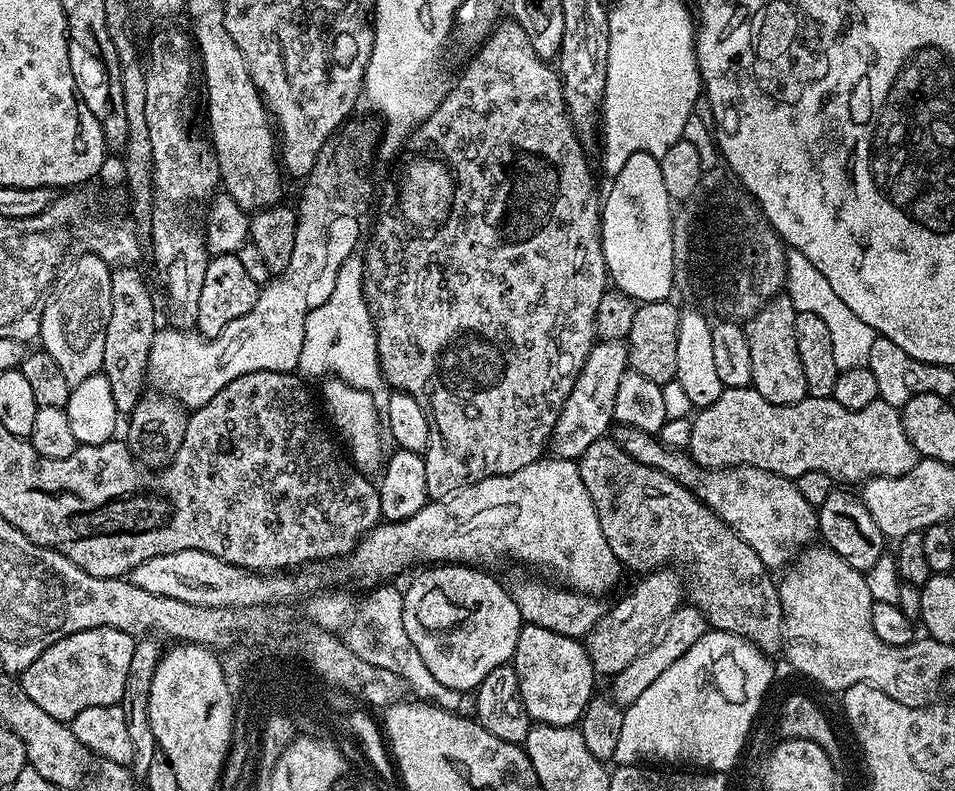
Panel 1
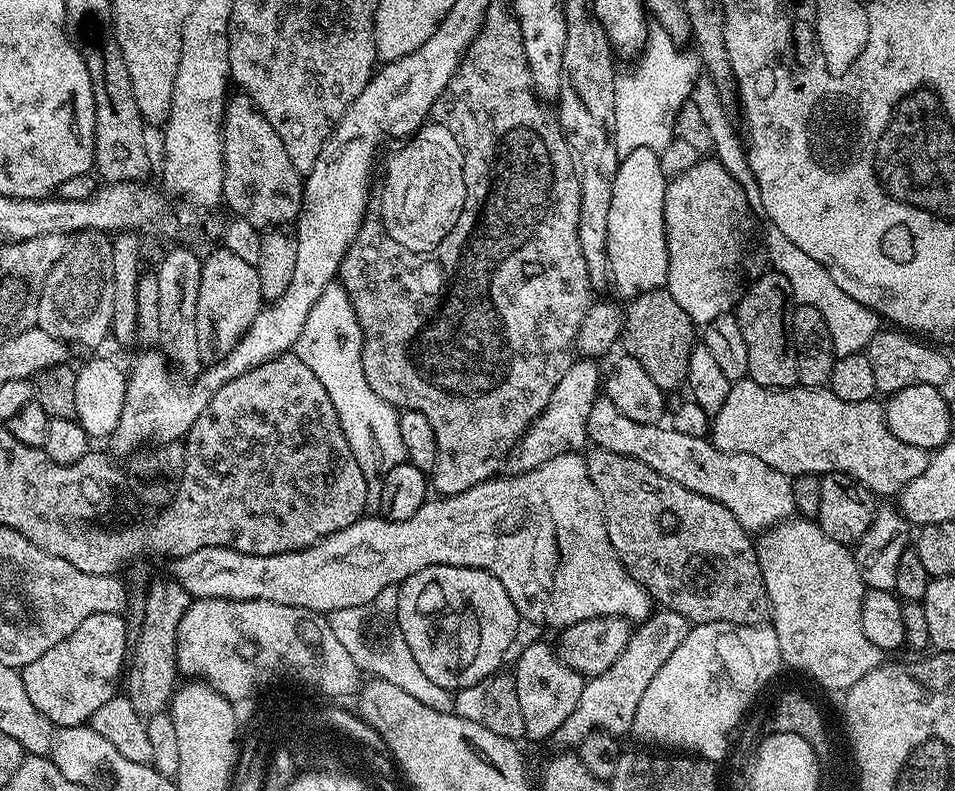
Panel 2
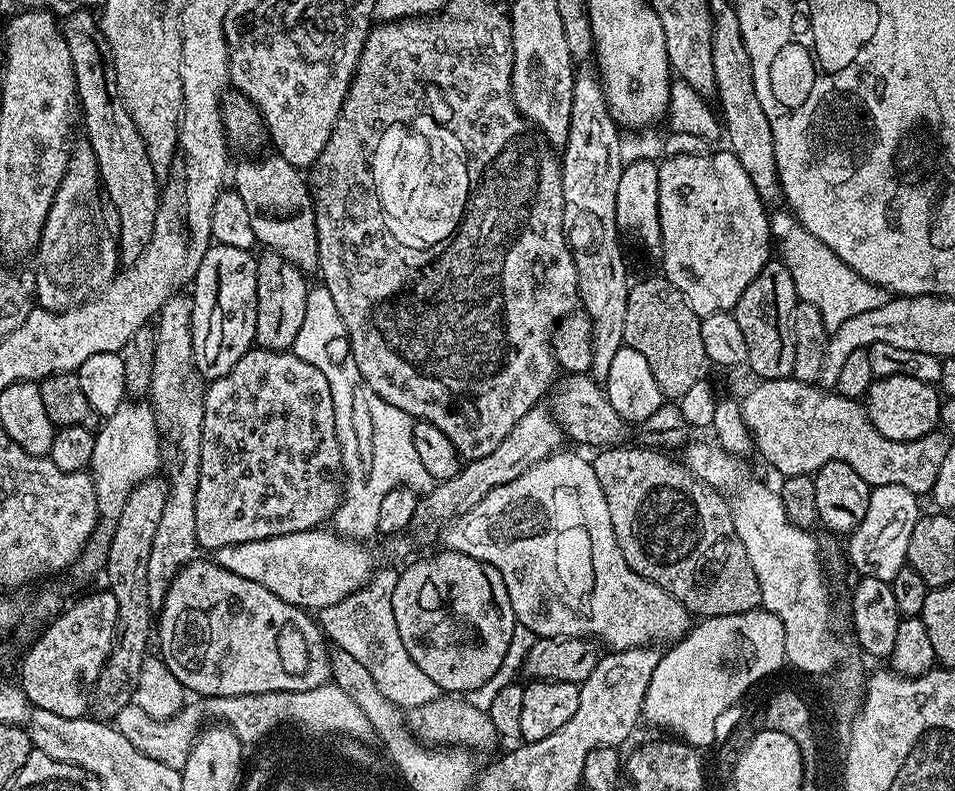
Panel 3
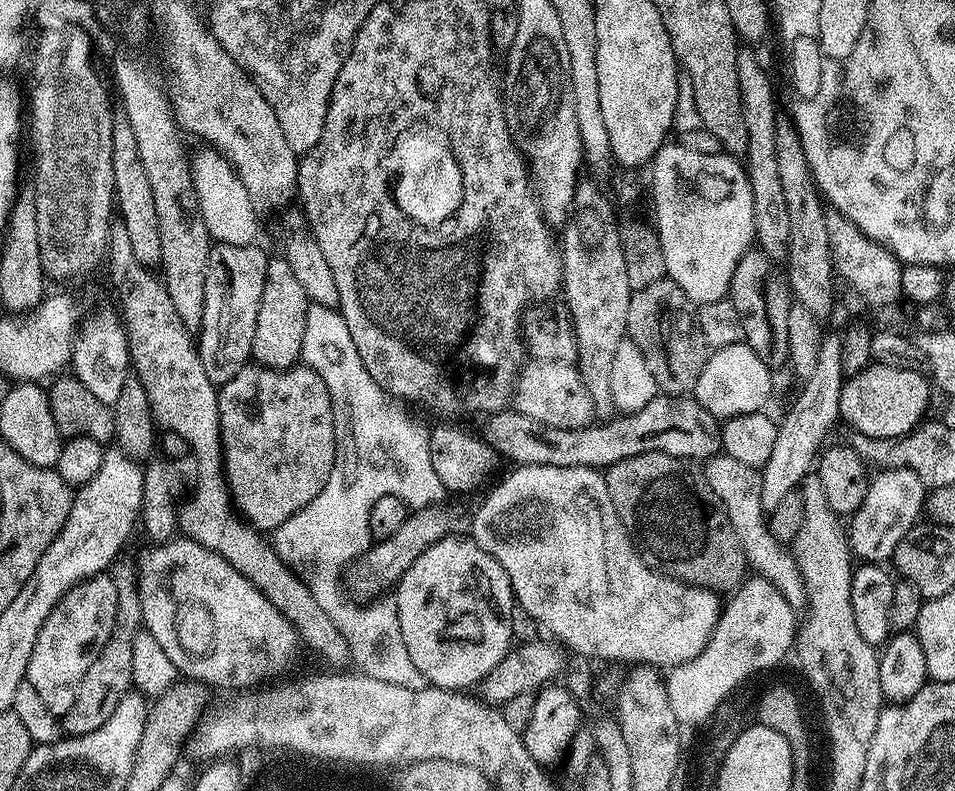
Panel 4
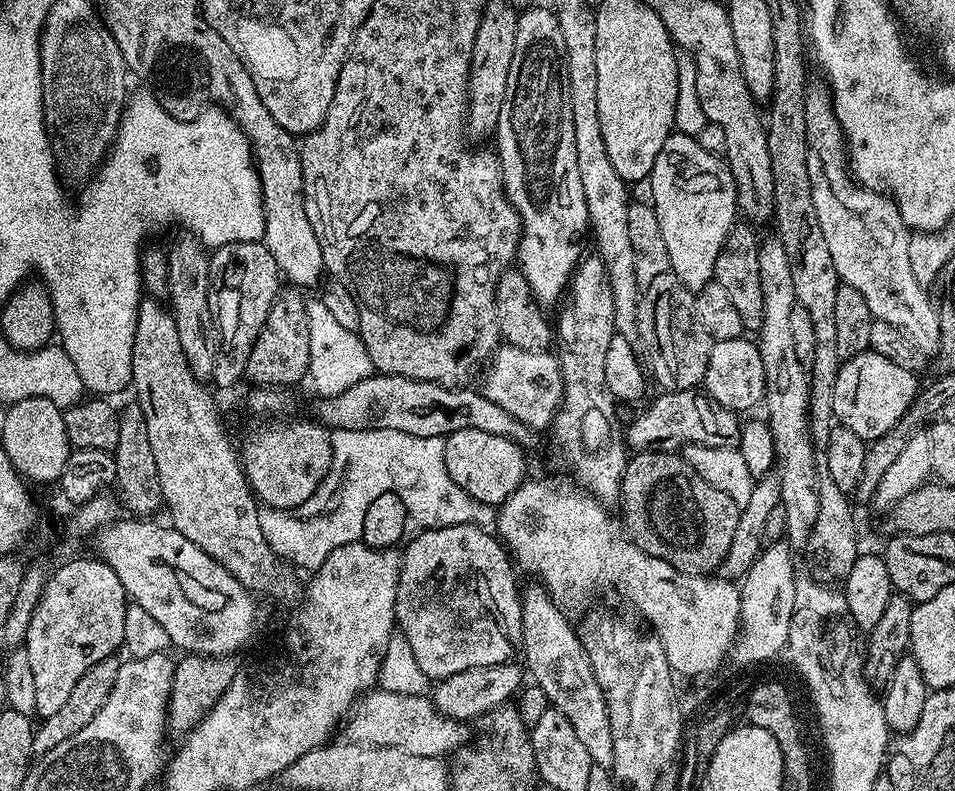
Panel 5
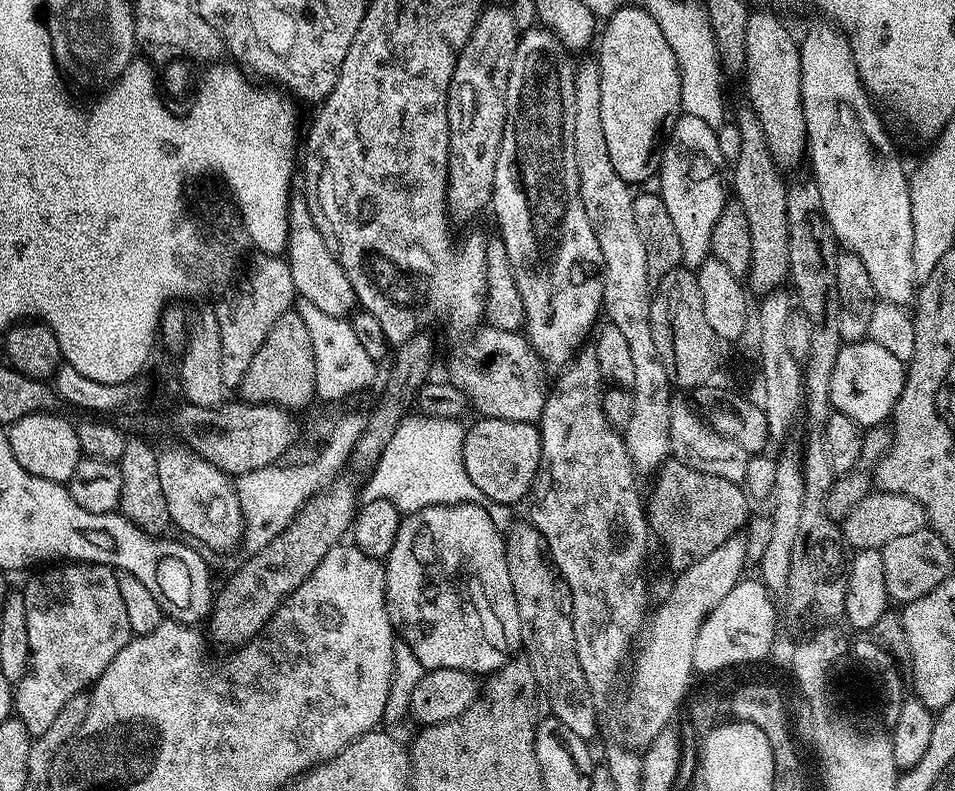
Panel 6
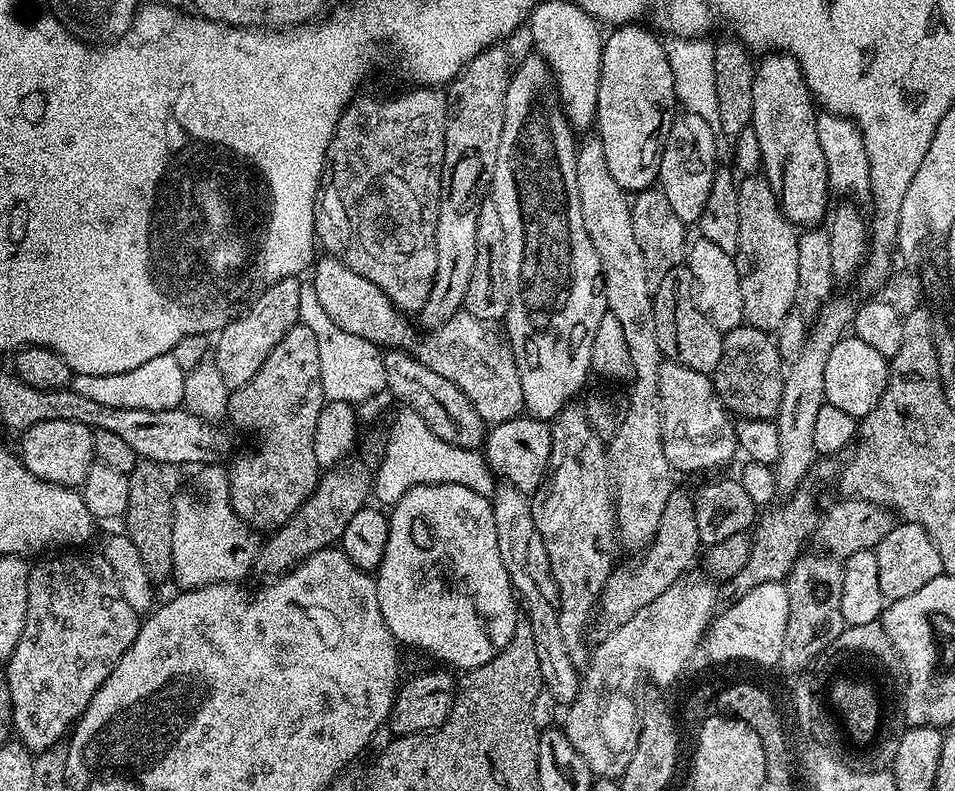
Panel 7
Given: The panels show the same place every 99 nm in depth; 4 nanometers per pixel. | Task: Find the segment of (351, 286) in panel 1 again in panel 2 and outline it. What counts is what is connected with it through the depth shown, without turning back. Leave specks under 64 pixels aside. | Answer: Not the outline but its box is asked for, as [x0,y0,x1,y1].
[294,282,406,478]

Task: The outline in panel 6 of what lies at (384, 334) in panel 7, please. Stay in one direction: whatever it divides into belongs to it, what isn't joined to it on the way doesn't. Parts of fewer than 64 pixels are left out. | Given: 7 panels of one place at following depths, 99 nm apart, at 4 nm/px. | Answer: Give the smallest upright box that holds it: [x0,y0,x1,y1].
[286,191,357,317]

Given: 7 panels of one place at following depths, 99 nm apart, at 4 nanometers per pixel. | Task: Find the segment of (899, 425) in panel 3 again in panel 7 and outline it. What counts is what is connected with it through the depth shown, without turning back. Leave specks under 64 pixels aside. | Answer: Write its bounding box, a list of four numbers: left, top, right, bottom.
[822,334,889,418]

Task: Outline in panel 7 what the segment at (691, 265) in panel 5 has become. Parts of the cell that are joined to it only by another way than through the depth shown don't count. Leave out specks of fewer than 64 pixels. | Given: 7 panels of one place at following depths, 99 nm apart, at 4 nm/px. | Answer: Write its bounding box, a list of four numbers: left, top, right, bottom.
[658,110,718,226]

